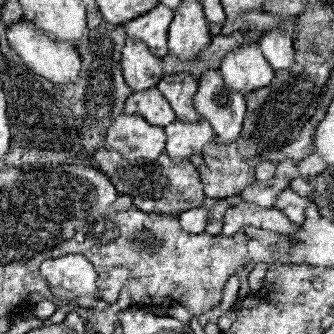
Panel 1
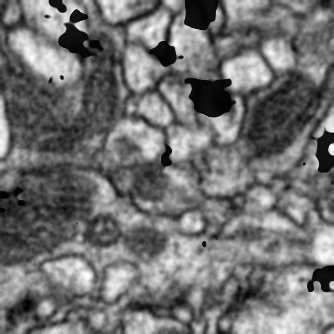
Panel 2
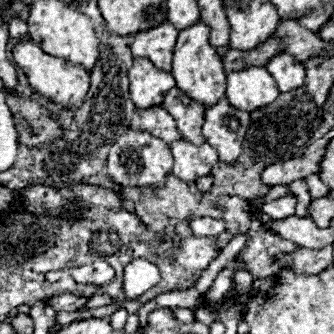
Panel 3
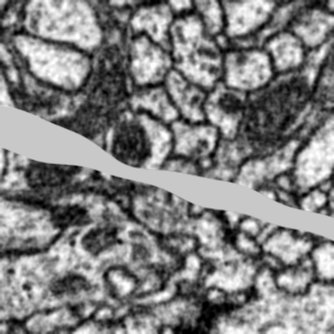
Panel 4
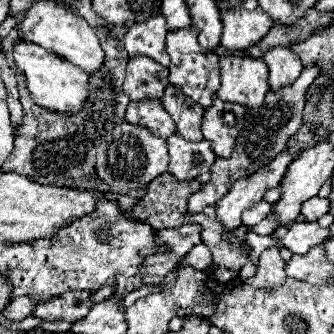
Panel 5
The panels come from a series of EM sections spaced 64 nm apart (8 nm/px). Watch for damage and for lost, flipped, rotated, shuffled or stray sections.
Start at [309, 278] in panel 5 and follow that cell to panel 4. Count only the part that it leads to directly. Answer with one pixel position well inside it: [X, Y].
[294, 280]

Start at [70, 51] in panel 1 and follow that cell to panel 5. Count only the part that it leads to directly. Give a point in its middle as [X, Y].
[54, 83]

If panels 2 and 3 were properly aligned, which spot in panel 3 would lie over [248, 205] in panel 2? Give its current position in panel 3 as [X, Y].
[269, 207]

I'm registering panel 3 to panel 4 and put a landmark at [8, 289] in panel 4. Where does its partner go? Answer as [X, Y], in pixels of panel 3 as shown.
[16, 279]

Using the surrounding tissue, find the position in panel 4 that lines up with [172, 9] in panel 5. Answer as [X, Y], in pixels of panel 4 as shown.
[175, 0]

